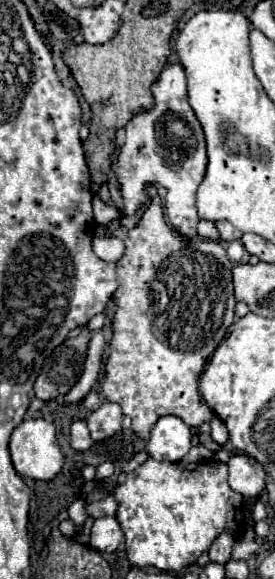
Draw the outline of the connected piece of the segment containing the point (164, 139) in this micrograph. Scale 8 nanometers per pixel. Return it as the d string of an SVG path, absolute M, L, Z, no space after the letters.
M166 65L158 81L152 85L156 105L150 111L134 115L126 125L126 143L116 159L116 179L124 197L122 209L103 203L99 194L94 195L93 217L100 225L122 215L134 215L148 203L146 187L156 183L162 201L166 203L166 215L172 227L182 237L196 237L196 225L200 221L196 213L196 189L206 175L206 139L202 125L188 103L186 73L180 65Z

